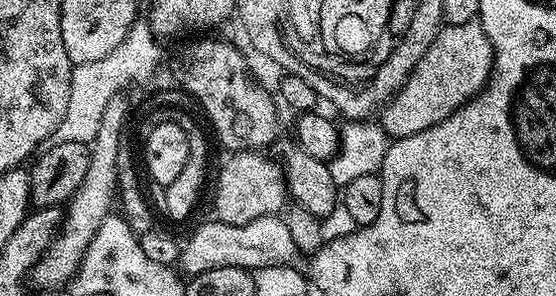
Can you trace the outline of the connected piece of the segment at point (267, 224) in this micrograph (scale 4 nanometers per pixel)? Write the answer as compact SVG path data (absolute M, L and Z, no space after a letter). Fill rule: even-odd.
M273 215L254 219L245 225L230 225L225 221L209 219L200 225L183 242L178 269L189 278L200 273L214 271L214 267L238 267L255 271L271 265L296 265L301 260L299 247L290 239L290 227L286 227L283 216Z

